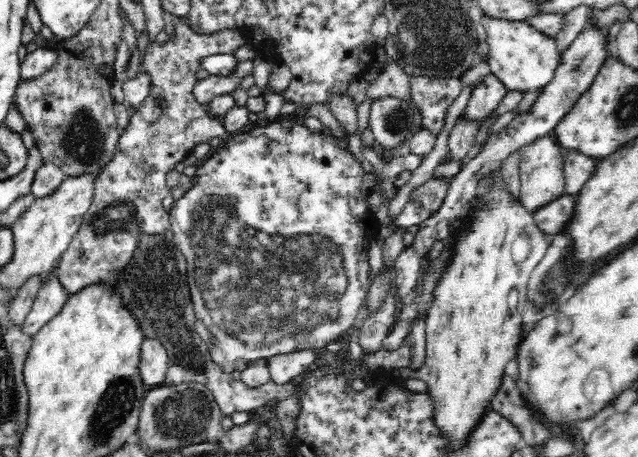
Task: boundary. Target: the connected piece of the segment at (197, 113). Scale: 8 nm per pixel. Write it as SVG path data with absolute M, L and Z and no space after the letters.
M174 17L169 21L169 41L157 43L149 41L145 49L145 59L141 67L149 75L151 86L149 95L139 109L137 115L131 115L119 138L118 150L115 157L104 167L94 180L93 199L89 209L84 213L83 221L73 235L71 243L63 252L55 266L58 280L63 284L68 294L77 293L85 285L91 285L95 281L112 281L120 289L126 305L132 309L133 316L141 323L144 336L155 337L161 340L169 356L169 363L163 386L174 386L180 383L200 383L210 389L214 400L219 404L224 415L232 415L235 412L252 413L257 407L275 401L275 417L277 425L281 427L285 439L294 437L297 431L298 417L301 413L300 397L306 386L305 375L291 382L275 383L273 380L256 388L249 388L241 380L232 378L232 374L223 372L219 365L215 364L207 352L207 344L195 330L193 325L197 321L193 314L193 302L189 288L187 287L187 268L185 256L177 249L170 224L170 213L163 208L163 199L169 193L166 184L167 173L175 172L175 165L184 161L192 149L200 143L208 143L213 137L225 137L227 130L215 117L211 116L205 105L199 104L192 95L192 89L196 85L195 75L202 69L201 61L205 57L220 54L235 54L239 47L246 46L247 42L243 34L237 29L221 30L213 34L197 34L188 22L181 17Z

